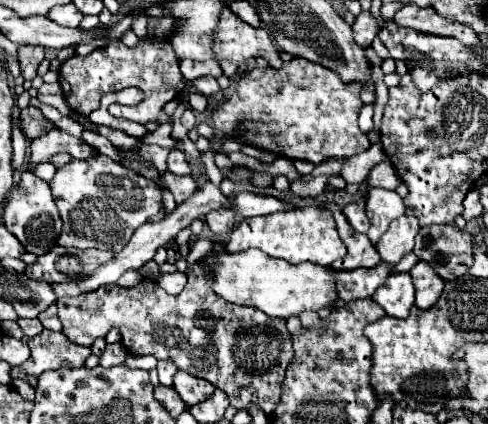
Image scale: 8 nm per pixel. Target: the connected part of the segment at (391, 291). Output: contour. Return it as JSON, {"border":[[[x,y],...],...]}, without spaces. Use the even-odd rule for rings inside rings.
{"border":[[[409,273],[391,275],[379,291],[375,291],[373,299],[385,309],[387,315],[405,319],[413,305],[413,283]]]}

